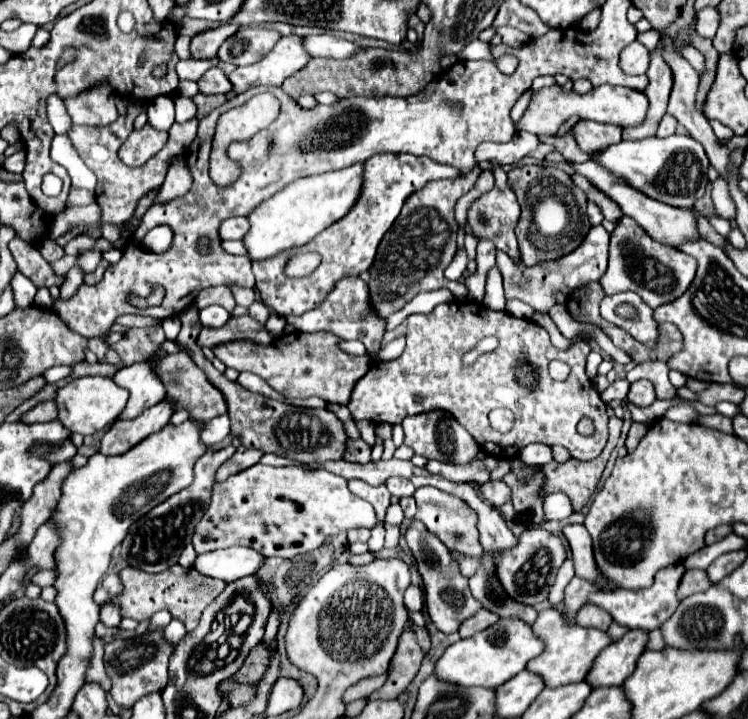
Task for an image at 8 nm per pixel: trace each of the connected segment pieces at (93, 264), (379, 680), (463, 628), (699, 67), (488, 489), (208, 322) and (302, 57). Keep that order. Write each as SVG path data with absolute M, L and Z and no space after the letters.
M86 251L78 260L77 265L84 269L86 273L92 273L100 265L100 261L102 261L100 259L100 251Z
M382 673L382 675L376 675L376 677L366 677L366 679L360 679L356 685L348 687L346 693L344 693L344 703L350 703L350 701L356 701L356 699L366 699L372 691L380 689L388 679L388 673Z
M480 609L474 617L470 617L470 619L466 619L462 625L460 625L460 637L462 639L466 639L466 637L472 637L474 633L478 633L478 631L484 631L484 629L488 629L488 627L492 627L494 623L498 623L500 621L500 617L496 615L496 613L492 613L492 611L486 611L486 609Z
M684 47L684 51L682 51L681 55L684 55L684 59L696 69L698 75L704 73L704 69L706 69L706 61L704 61L704 55L702 55L696 47Z
M488 481L488 483L480 485L480 491L482 491L482 497L488 503L496 505L496 507L504 505L512 497L512 491L510 491L510 487L504 481Z
M210 305L200 311L200 321L204 327L212 327L212 329L222 327L228 319L230 319L230 313L218 305Z
M282 37L278 45L258 63L234 69L228 79L236 93L244 93L252 85L282 85L286 77L302 69L310 55L302 47L302 37Z

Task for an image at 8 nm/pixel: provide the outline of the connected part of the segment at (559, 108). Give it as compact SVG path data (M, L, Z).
M560 85L544 87L532 93L532 101L528 109L524 111L522 119L516 123L516 131L528 131L534 135L556 135L558 129L570 119L570 117L580 117L580 119L590 119L598 123L612 123L620 127L634 127L640 125L646 119L648 111L648 99L644 93L628 87L612 87L612 85L600 85L594 87L592 91L580 95L574 89L566 91Z

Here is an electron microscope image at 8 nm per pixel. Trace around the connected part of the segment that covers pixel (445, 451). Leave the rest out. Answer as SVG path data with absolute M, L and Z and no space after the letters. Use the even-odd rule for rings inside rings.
M434 409L422 415L420 413L410 415L402 421L402 427L404 427L404 445L412 447L416 455L422 455L426 459L438 459L454 465L468 465L480 453L480 447L474 441L474 437L458 421L454 421L448 411L444 413L442 409Z

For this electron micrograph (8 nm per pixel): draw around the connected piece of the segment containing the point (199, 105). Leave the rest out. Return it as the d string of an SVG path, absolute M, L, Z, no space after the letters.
M198 93L192 97L192 101L196 103L196 119L204 119L212 109L220 107L226 103L226 95L218 95L218 97L206 97L202 93Z

